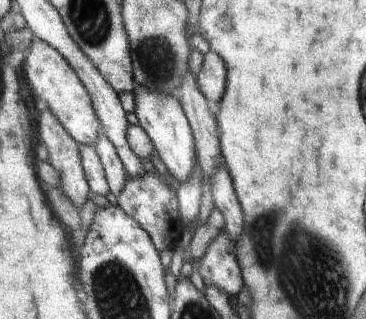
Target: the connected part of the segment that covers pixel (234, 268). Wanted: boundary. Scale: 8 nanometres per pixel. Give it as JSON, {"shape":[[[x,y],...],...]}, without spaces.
{"shape":[[[226,229],[214,240],[214,244],[201,260],[200,272],[206,286],[216,286],[229,297],[242,292],[244,284],[240,278],[238,262],[234,258],[234,242],[226,234]]]}

